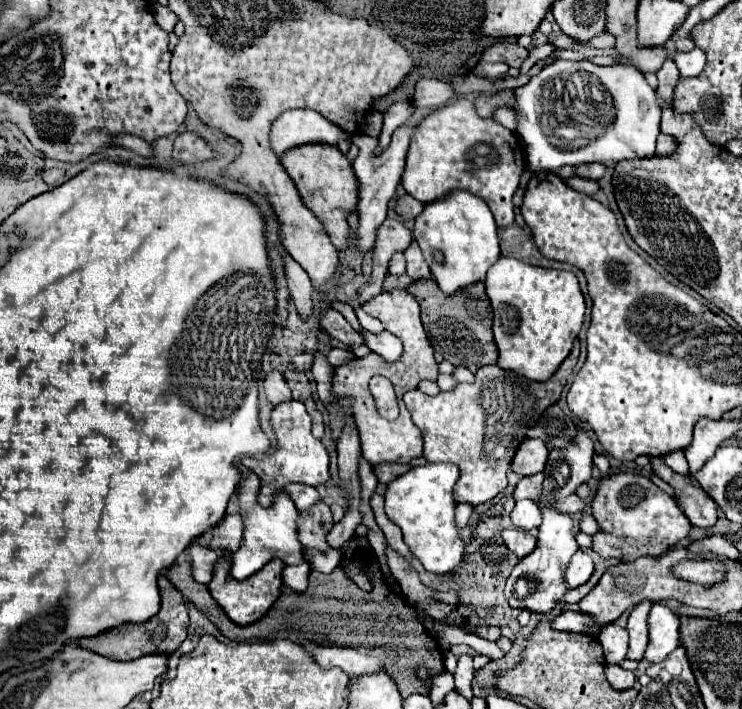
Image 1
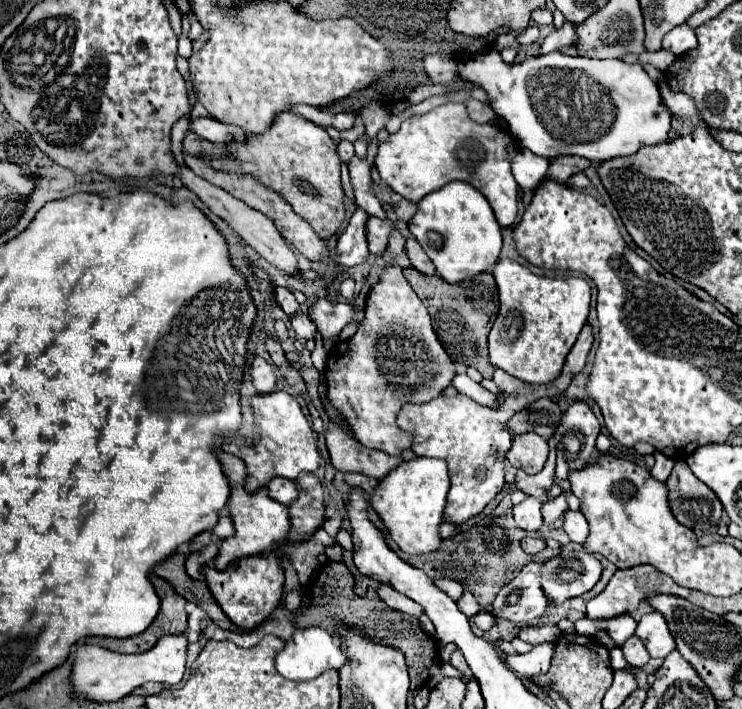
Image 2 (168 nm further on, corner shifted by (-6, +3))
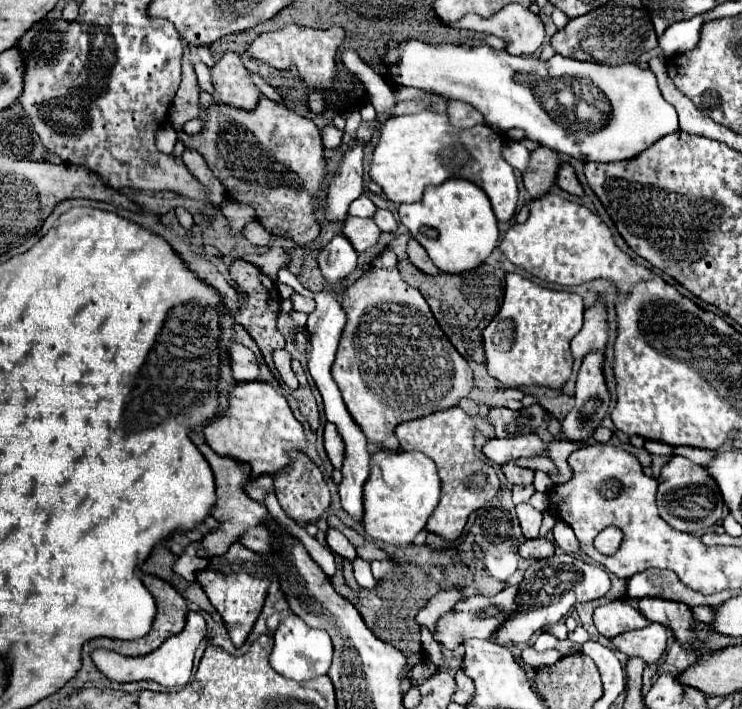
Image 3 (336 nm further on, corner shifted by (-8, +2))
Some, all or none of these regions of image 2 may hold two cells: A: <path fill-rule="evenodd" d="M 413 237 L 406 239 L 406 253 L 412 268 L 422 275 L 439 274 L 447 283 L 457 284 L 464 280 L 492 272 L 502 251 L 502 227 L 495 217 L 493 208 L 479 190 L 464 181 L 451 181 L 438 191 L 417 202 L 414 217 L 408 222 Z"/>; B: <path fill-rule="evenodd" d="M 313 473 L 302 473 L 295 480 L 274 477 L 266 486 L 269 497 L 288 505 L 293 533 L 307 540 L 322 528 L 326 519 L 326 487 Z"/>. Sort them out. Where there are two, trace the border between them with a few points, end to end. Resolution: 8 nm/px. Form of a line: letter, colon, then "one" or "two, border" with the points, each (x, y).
A: two, border (413, 235), (428, 256), (436, 273)
B: two, border (294, 480), (297, 497), (288, 506)

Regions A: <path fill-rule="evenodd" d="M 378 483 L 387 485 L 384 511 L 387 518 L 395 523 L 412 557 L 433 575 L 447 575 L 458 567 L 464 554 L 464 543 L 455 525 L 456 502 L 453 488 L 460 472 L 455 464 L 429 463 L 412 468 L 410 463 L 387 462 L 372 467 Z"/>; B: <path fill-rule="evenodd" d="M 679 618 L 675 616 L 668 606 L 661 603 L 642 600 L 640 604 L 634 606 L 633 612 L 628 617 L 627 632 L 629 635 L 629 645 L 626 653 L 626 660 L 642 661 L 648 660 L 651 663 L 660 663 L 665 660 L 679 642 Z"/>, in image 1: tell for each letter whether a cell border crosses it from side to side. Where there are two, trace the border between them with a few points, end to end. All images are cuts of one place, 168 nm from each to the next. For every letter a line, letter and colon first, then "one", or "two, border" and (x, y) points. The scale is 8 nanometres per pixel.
A: two, border (412, 468), (398, 475), (385, 484)
B: two, border (653, 602), (646, 615), (647, 642), (643, 653), (644, 658)

